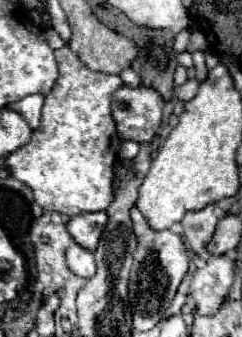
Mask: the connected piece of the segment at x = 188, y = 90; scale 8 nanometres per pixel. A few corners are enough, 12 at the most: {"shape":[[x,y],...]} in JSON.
{"shape":[[187,79],[175,87],[179,101],[191,101],[197,95],[197,79]]}

